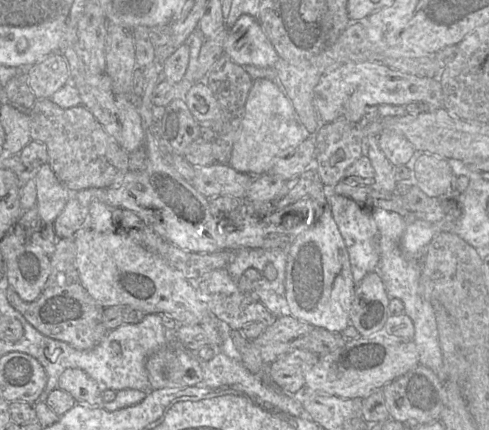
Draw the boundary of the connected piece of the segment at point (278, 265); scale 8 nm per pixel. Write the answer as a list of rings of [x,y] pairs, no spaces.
[[[239,249],[234,251],[234,257],[227,266],[228,273],[237,282],[247,269],[255,269],[261,274],[259,280],[259,302],[262,303],[272,314],[279,317],[281,308],[287,305],[285,294],[287,254],[286,249]]]

